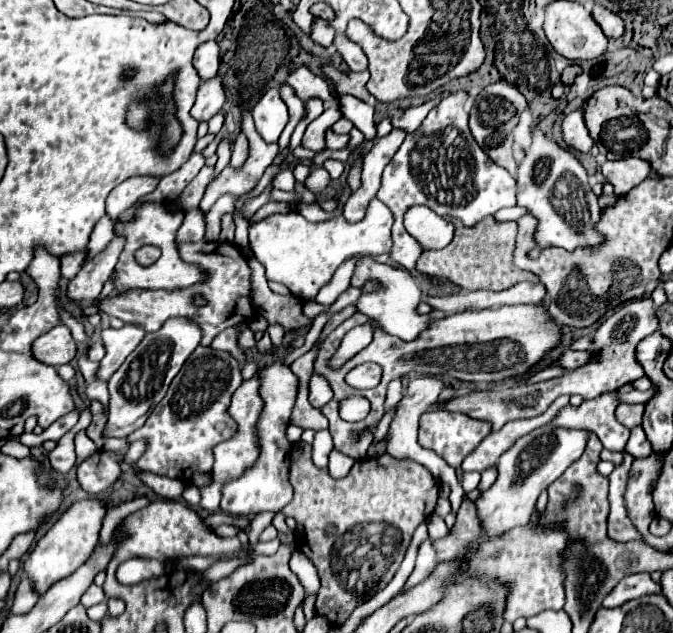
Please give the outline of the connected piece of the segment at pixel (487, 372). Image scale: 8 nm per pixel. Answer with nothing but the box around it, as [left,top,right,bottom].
[315,305,561,459]

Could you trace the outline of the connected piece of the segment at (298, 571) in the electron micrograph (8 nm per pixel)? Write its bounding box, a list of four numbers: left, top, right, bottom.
[289,549,317,579]

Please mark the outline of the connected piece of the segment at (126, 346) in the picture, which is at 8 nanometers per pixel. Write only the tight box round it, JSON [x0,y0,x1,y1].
[97,325,143,381]

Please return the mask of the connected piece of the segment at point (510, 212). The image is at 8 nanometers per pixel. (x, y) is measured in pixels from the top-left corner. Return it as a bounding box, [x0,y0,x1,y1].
[495,205,527,222]

